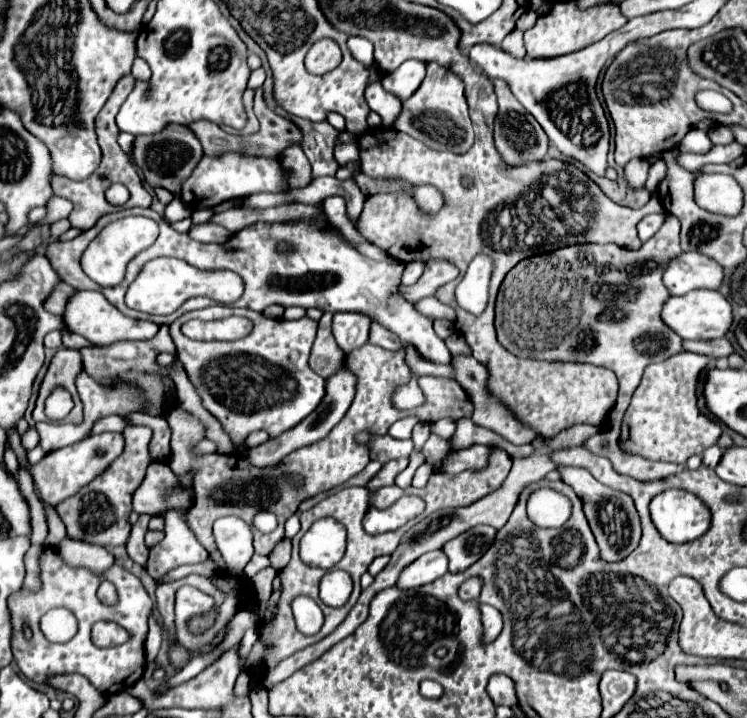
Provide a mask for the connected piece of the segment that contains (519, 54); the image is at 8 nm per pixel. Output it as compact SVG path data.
M514 29L512 33L508 34L508 37L502 41L500 45L506 53L512 53L516 58L524 58L526 50L524 44L522 44L522 31Z

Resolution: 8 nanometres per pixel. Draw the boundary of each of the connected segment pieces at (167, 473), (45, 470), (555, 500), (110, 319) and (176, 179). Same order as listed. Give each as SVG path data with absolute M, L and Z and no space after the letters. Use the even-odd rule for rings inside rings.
M150 463L158 465L158 469L150 467L146 471L146 479L142 485L136 489L132 497L132 507L134 511L156 515L166 509L174 507L188 507L192 503L192 493L190 491L170 491L176 485L176 475L168 467L168 463Z
M100 433L100 435L92 435L90 439L48 453L40 463L32 467L32 477L42 501L50 505L58 505L62 499L74 495L82 485L98 477L122 451L124 451L122 433Z
M536 489L528 499L528 517L538 527L562 527L570 517L570 501L554 489Z
M76 291L66 303L66 329L86 337L94 345L110 345L120 339L150 339L158 333L154 321L138 321L120 313L100 295L100 291Z
M168 125L162 131L152 133L152 135L136 135L134 145L132 145L132 161L140 169L146 185L150 189L164 187L170 193L174 193L176 197L180 195L182 183L192 175L192 171L202 155L204 153L202 153L198 139L184 125Z

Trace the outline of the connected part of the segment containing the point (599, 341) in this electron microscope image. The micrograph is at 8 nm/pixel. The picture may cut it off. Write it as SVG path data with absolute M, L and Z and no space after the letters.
M666 215L662 229L650 237L638 251L628 251L618 245L568 245L564 249L554 249L552 253L538 253L522 259L504 277L498 299L496 299L496 333L502 347L512 355L538 361L582 361L598 367L606 367L618 377L618 397L616 405L610 409L604 423L604 431L614 439L620 435L620 423L630 397L640 385L642 371L650 363L664 361L674 353L682 351L682 339L662 323L660 309L668 299L668 291L662 285L664 265L680 255L680 223L676 217Z

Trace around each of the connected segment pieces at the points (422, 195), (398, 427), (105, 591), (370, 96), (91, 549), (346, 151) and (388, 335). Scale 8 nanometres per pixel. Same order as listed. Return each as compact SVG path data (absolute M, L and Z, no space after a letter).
M422 185L420 189L414 189L414 197L418 205L428 213L438 213L444 207L444 195L440 195L440 189L434 185Z
M413 415L398 420L390 426L388 435L392 435L392 437L410 437L413 427L418 422L418 419Z
M102 581L100 587L98 587L98 595L104 603L114 603L116 601L116 593L114 593L114 587L108 583L108 581Z
M376 81L376 83L370 83L366 87L366 101L368 101L370 109L382 117L382 125L392 127L394 119L400 113L400 107L402 107L400 99L387 92L382 84Z
M69 537L59 543L58 551L60 551L60 557L64 559L64 563L68 563L72 567L84 567L96 575L102 575L106 569L110 569L116 563L116 557L110 551L106 551L104 547L80 543Z
M348 131L340 133L336 149L334 149L334 159L338 161L340 167L344 167L349 162L359 160L359 149L356 145L356 137L352 137Z
M372 321L370 343L372 343L372 345L380 345L380 347L384 347L384 349L400 349L400 347L402 347L402 341L396 337L396 333L384 329L382 325L376 325L376 321Z

